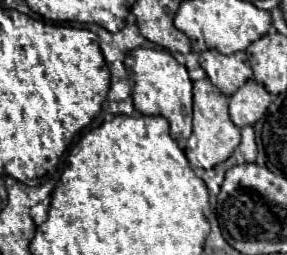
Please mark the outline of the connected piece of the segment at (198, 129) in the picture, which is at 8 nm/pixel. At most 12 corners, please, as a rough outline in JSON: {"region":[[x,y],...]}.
{"region":[[209,79],[193,83],[193,169],[227,161],[241,141],[225,97]]}

